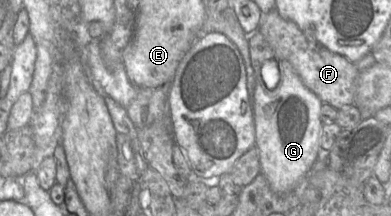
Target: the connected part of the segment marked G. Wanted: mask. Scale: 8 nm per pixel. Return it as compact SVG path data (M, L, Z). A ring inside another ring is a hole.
M258 46L254 49L259 67L273 60L278 61L279 65L280 81L274 90L265 92L255 75L253 115L261 173L274 192L286 194L310 171L318 157L322 127L320 110L323 102L303 84L290 62L276 60L269 47ZM267 105L272 108L271 114L264 112Z

